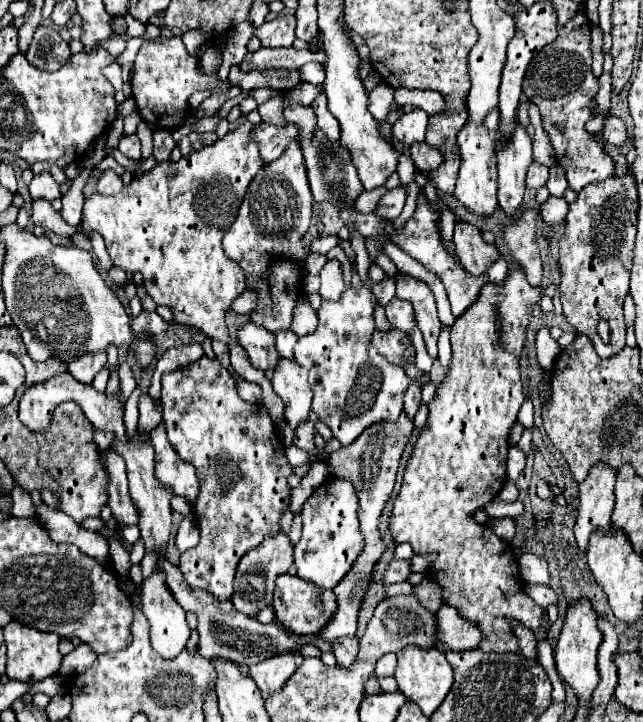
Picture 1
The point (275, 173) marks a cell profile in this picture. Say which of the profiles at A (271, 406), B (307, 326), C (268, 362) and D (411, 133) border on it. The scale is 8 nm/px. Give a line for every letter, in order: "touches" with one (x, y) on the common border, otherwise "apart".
A: touches (232, 224)
B: touches (293, 311)
C: touches (261, 326)
D: apart

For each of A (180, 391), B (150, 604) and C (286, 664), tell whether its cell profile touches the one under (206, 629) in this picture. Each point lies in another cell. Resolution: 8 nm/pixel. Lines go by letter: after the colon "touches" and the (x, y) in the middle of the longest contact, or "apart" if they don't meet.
A: touches (200, 588)
B: touches (170, 590)
C: touches (273, 656)

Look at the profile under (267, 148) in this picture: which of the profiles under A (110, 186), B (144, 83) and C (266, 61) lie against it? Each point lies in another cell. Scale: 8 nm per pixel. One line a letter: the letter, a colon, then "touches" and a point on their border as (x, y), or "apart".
A: apart
B: apart
C: apart

